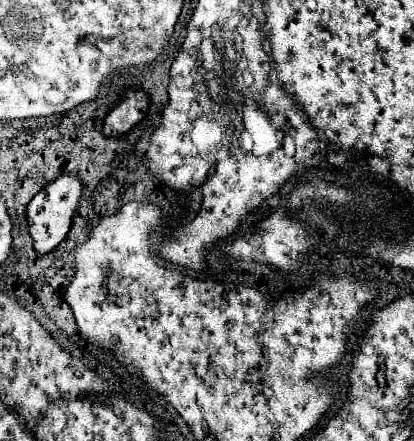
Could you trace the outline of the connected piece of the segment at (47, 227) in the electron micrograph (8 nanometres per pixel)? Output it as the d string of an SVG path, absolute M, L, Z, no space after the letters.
M62 175L54 183L46 185L26 207L26 221L28 221L28 233L32 237L32 245L36 255L50 253L58 243L64 241L66 233L70 231L72 215L78 207L78 201L82 197L82 183L76 175Z

